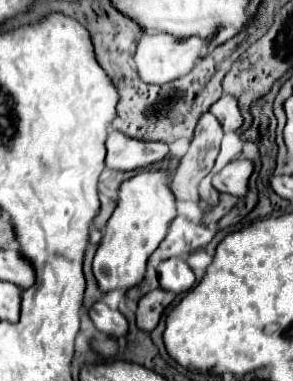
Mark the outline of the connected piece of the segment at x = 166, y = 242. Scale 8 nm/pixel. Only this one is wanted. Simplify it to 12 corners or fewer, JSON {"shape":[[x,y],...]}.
{"shape":[[177,216],[153,258],[161,262],[207,246],[205,226]]}

